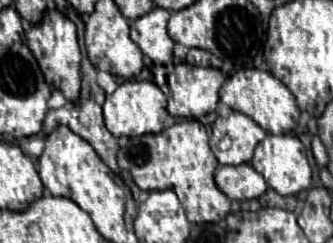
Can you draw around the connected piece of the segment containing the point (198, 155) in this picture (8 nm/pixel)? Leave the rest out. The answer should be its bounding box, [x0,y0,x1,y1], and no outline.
[118,120,230,222]

